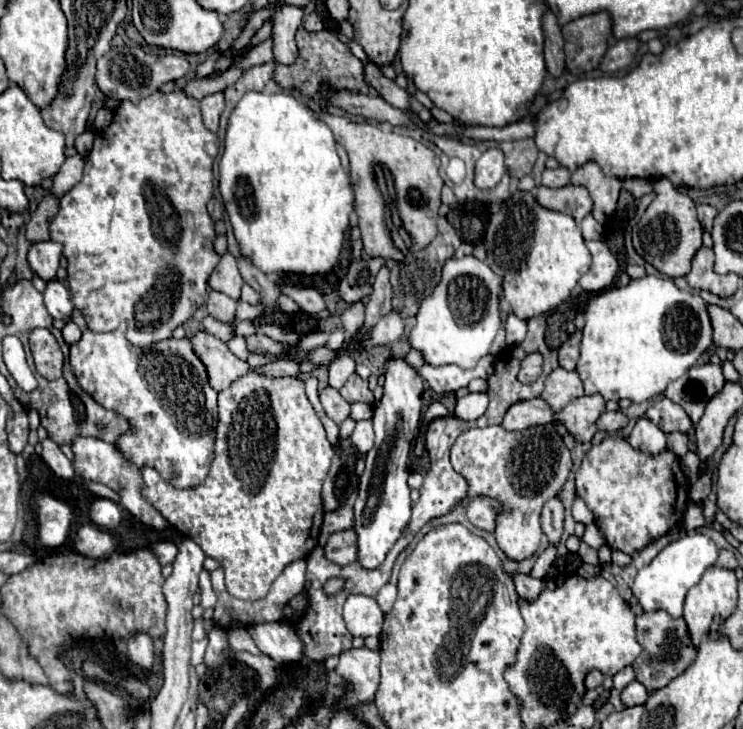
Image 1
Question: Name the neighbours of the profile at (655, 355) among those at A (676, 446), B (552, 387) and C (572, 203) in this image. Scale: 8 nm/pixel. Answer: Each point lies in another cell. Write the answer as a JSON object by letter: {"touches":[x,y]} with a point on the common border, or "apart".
{"A":"apart","B":{"touches":[580,381]},"C":"apart"}

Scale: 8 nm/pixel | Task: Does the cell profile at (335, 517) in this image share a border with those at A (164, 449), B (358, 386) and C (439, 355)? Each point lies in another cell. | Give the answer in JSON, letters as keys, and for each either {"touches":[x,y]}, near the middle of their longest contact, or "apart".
{"A":"apart","B":"apart","C":"apart"}

